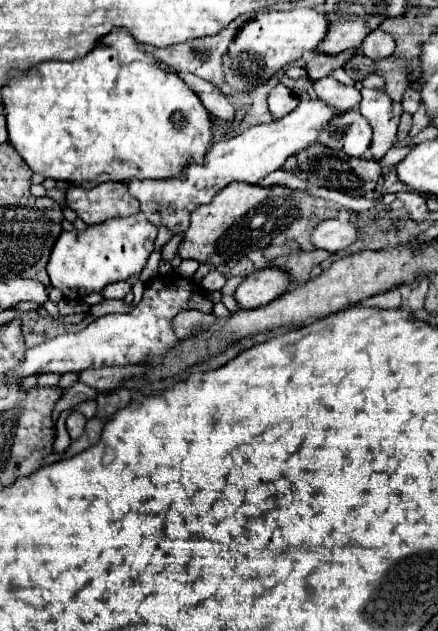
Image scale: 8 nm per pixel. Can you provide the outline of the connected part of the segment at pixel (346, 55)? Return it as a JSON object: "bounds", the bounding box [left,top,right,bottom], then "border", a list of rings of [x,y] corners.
{"bounds":[306,51,356,79],"border":[[[312,51],[306,53],[306,73],[310,79],[320,79],[326,77],[332,69],[336,67],[344,67],[344,63],[354,55],[356,51],[344,51],[344,53],[336,53],[336,55],[326,55],[320,51]]]}

